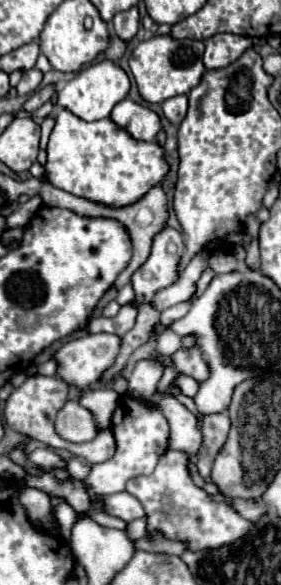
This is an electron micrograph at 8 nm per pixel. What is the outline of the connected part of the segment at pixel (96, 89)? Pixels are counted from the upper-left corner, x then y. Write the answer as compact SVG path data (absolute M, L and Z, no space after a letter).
M101 60L97 64L83 68L81 72L77 72L77 76L73 80L69 80L65 84L63 90L59 90L57 104L71 110L81 120L93 122L93 120L107 118L111 114L113 106L117 102L121 102L127 94L129 94L129 76L125 74L125 70L111 60Z

